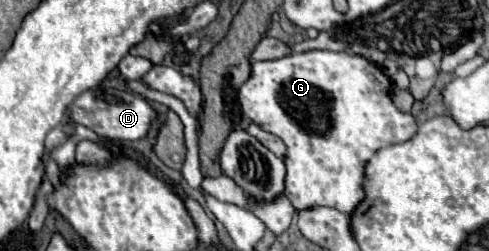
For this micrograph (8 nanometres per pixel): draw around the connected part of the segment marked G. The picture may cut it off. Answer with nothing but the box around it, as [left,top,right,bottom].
[239,50,417,214]

